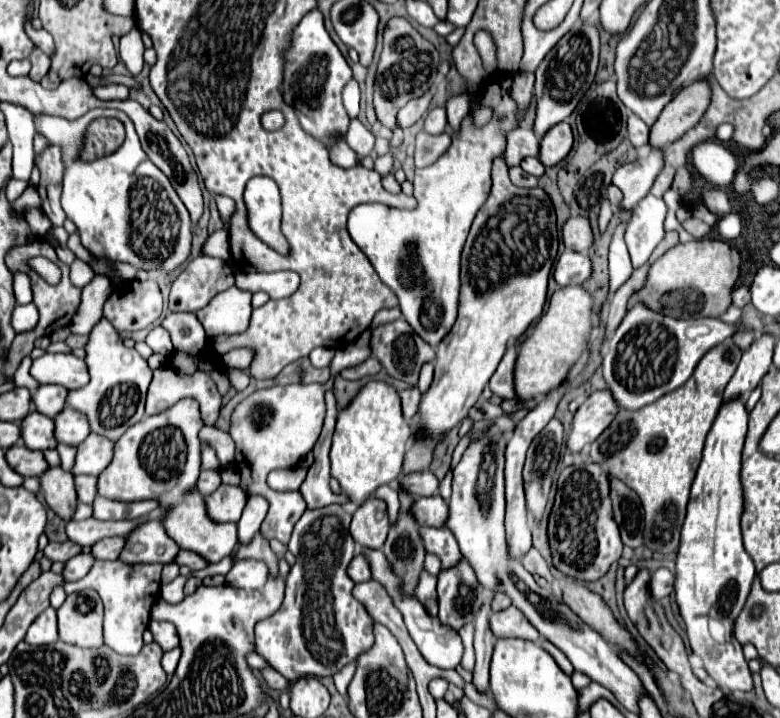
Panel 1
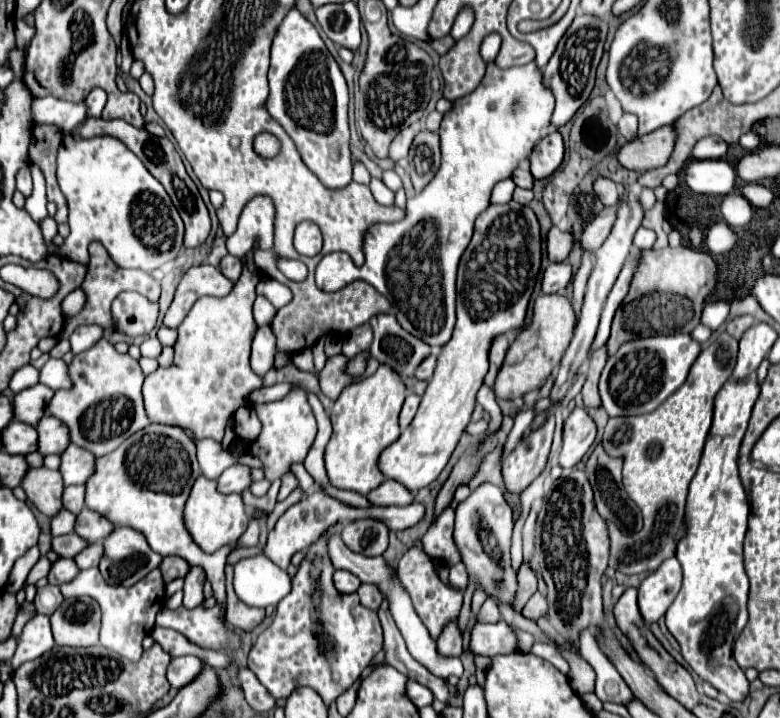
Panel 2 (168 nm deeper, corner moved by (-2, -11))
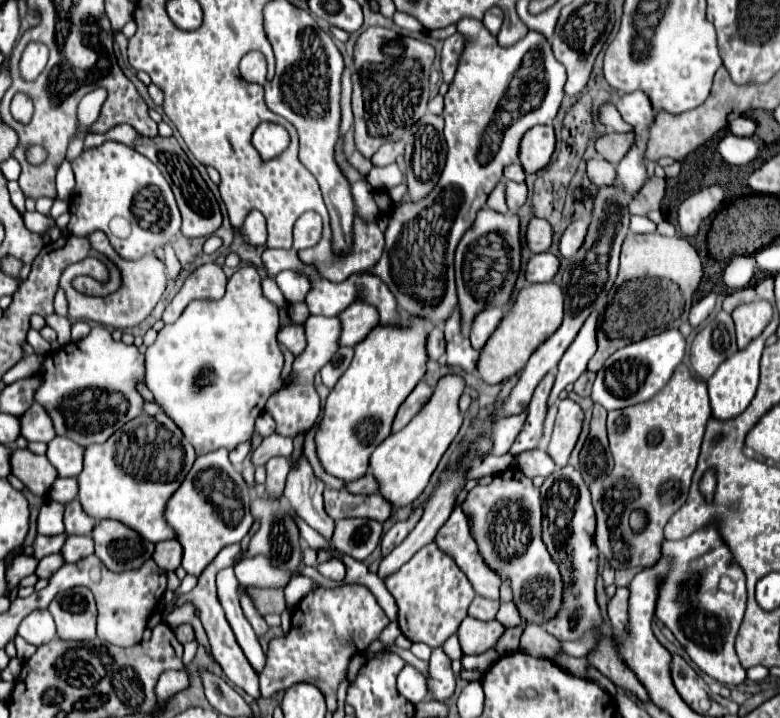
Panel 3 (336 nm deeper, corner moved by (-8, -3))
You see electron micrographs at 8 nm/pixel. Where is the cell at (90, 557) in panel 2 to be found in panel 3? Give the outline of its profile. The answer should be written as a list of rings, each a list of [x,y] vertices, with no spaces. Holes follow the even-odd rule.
[[[68,536],[62,548],[62,556],[66,562],[78,562],[90,554],[94,554],[92,536]]]

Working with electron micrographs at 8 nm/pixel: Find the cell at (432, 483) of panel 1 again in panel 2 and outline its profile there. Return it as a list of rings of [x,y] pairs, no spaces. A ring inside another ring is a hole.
[[[384,480],[378,488],[368,492],[366,498],[374,506],[406,506],[412,504],[414,494],[394,480]]]

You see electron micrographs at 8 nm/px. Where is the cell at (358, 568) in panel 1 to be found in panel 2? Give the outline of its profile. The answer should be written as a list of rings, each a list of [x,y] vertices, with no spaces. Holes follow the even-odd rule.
[[[336,570],[334,576],[332,576],[332,580],[336,584],[336,590],[344,592],[344,594],[356,592],[358,586],[360,586],[360,580],[356,576],[352,576],[352,572],[344,572],[344,570]]]

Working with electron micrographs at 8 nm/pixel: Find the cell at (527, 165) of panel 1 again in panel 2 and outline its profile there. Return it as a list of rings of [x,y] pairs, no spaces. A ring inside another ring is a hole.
[[[520,168],[512,174],[512,180],[514,180],[514,184],[520,186],[520,188],[532,188],[532,184],[534,184],[532,174],[530,174],[528,170],[520,170]]]

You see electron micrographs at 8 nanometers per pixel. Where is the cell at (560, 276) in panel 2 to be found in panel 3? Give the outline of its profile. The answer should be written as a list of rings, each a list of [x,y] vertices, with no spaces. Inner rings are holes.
[[[552,252],[536,254],[528,260],[526,266],[526,280],[528,282],[550,282],[560,270],[560,258]]]

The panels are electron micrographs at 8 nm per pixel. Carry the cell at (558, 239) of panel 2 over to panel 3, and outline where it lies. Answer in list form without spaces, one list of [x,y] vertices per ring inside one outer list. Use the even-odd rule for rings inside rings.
[[[532,218],[530,226],[528,226],[528,246],[532,252],[548,252],[552,246],[552,238],[554,238],[554,230],[550,226],[550,222],[542,220],[542,218]]]

